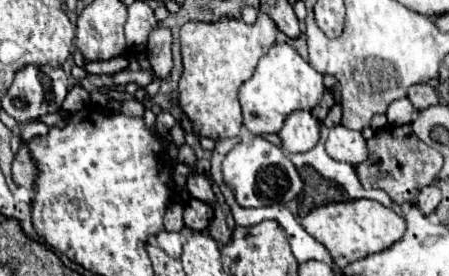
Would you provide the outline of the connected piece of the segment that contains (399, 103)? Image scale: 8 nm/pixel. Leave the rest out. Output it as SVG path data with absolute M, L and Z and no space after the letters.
M407 97L393 101L389 105L389 109L387 109L387 119L389 119L391 125L411 123L415 119L415 107L413 107L413 103Z

